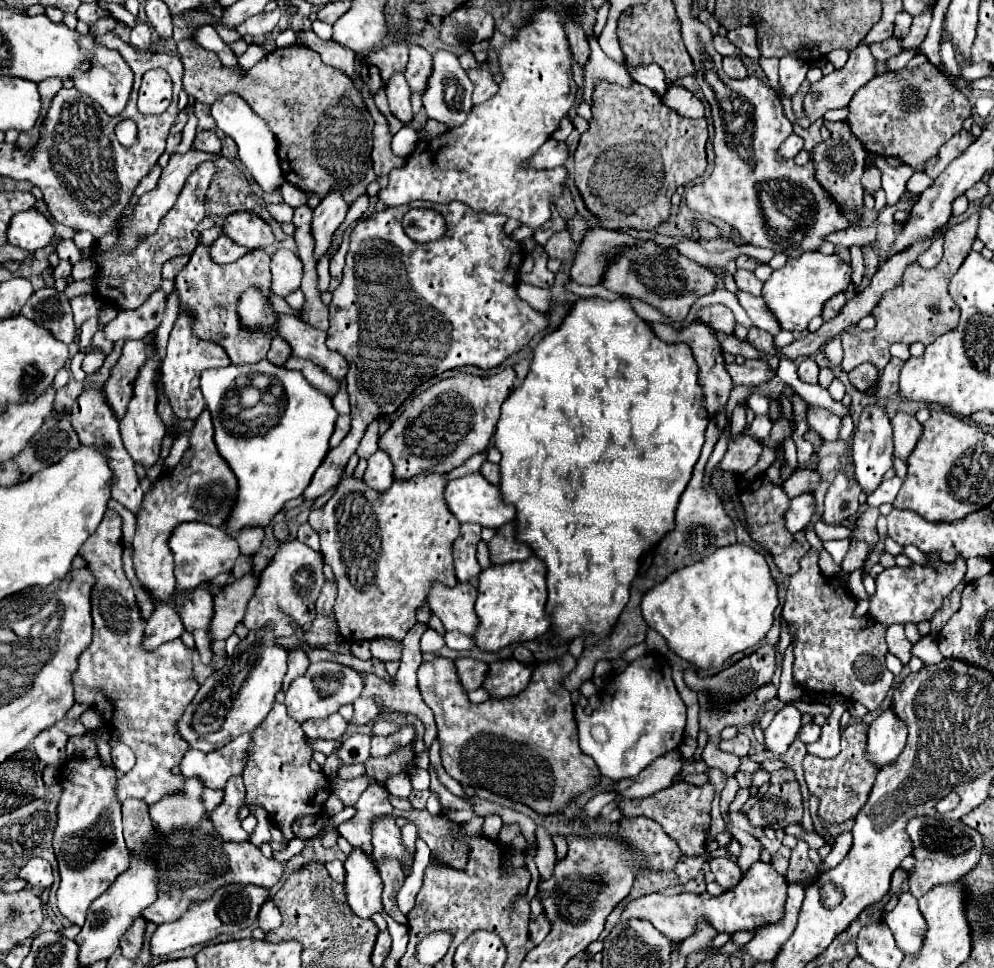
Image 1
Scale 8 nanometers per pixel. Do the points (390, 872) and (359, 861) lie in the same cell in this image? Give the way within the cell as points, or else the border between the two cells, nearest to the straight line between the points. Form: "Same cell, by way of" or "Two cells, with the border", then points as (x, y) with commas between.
Two cells, with the border (378, 865), (377, 868), (379, 869), (380, 879), (383, 879), (384, 884), (382, 903), (385, 907), (386, 913)

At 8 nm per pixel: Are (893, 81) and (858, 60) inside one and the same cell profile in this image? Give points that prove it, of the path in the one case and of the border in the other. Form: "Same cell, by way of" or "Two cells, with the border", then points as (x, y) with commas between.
Two cells, with the border (846, 107), (847, 104), (850, 104), (851, 98), (859, 88), (862, 88), (869, 80), (878, 76)

